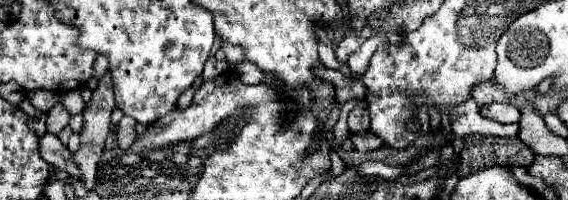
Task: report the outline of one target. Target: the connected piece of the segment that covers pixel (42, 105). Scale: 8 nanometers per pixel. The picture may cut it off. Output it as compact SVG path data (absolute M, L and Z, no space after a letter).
M44 89L30 91L30 93L26 93L26 97L28 97L28 101L30 101L38 111L42 111L42 113L48 113L48 111L54 107L54 103L58 101L58 95L56 95L56 93L44 91Z

